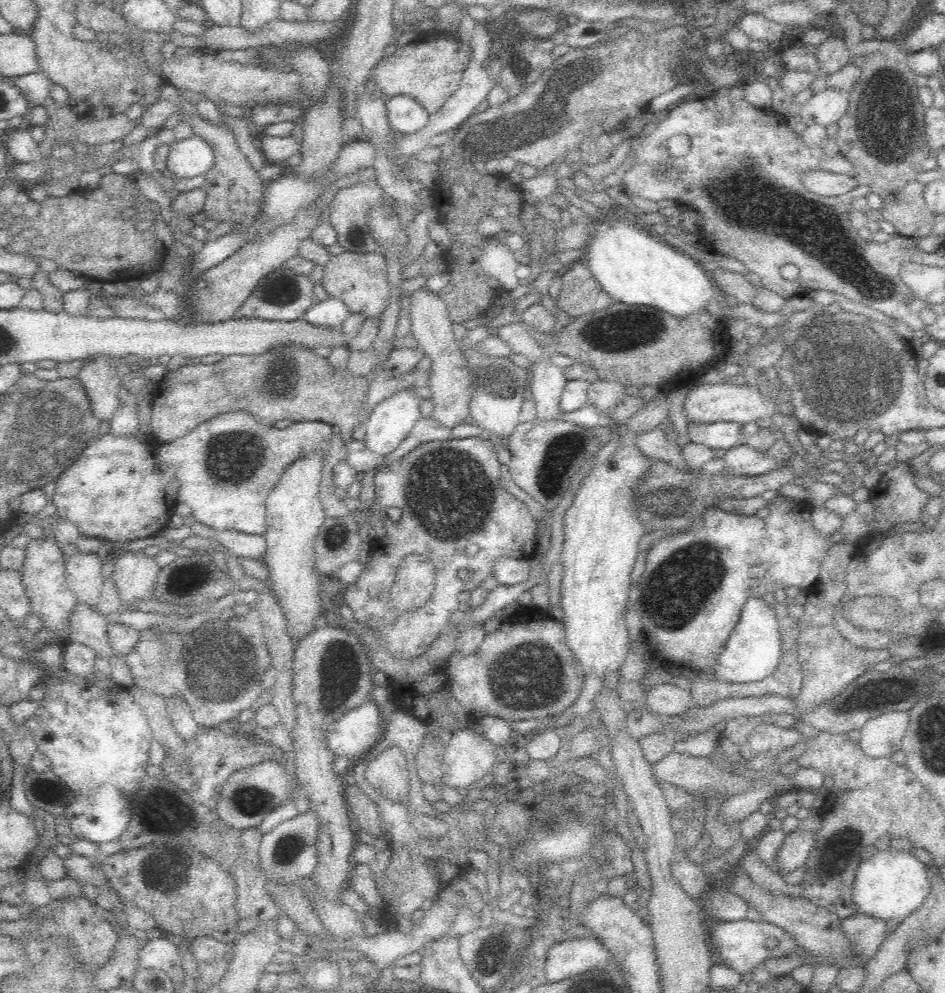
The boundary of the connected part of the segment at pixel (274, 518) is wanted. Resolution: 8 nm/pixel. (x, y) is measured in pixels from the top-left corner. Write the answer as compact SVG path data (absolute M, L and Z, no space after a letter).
M314 452L299 457L286 468L265 503L268 530L262 534L266 550L260 567L288 620L289 635L297 642L315 629L316 616L323 614L320 609L323 579L315 568L314 540L327 518L319 500L324 460L322 453Z

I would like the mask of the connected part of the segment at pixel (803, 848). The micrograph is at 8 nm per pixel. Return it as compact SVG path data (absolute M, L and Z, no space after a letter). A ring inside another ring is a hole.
M793 831L786 834L784 844L778 850L776 865L782 874L791 873L804 867L808 854L814 846L815 831Z

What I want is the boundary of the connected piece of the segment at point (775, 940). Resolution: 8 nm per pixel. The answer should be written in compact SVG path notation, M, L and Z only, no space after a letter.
M738 920L734 922L718 922L709 930L710 946L714 956L719 958L718 963L726 964L731 970L738 972L741 976L753 973L766 960L779 959L794 953L798 948L796 940L790 937L788 932L782 928L766 923L752 922L752 920Z

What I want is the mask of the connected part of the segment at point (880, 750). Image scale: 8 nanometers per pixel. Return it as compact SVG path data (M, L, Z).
M909 711L880 712L859 730L862 752L872 758L891 757L901 748L909 721Z

